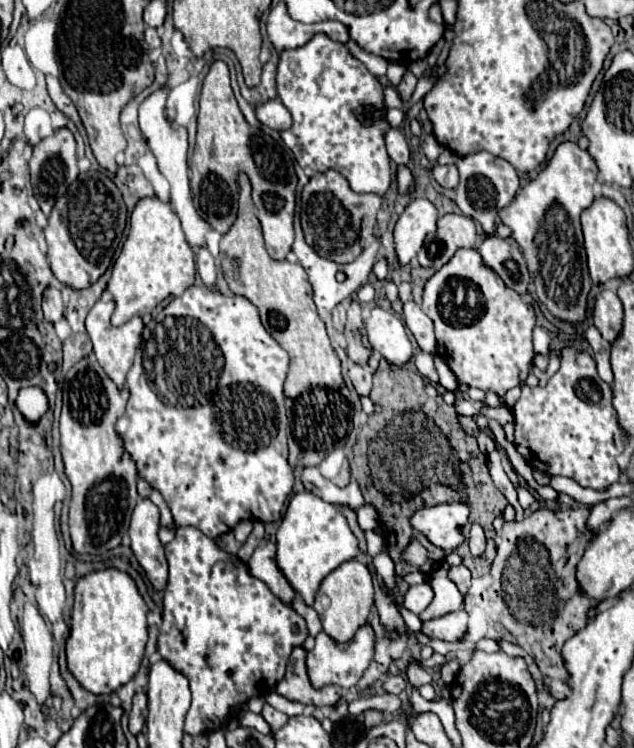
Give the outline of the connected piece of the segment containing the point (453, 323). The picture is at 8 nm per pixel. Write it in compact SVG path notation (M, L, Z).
M458 249L452 261L430 277L424 287L422 311L436 325L436 353L452 369L458 385L504 395L528 377L534 359L534 307L500 281L500 275L484 265L476 249Z

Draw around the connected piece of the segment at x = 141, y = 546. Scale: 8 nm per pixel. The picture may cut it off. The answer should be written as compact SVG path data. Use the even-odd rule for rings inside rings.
M140 499L130 521L130 545L154 589L164 589L168 579L168 561L164 557L164 545L158 539L158 531L160 509L150 499Z

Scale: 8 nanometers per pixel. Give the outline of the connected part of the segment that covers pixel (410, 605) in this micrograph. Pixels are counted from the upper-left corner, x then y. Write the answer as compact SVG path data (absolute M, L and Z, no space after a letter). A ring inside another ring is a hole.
M428 583L414 585L404 595L404 607L410 609L414 615L420 615L432 601L432 587Z

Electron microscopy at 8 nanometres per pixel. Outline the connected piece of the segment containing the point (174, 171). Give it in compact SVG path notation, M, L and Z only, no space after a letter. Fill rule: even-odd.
M160 87L154 93L150 93L142 105L140 105L140 129L158 161L158 171L168 179L170 183L170 205L174 207L174 211L178 213L180 221L182 221L182 229L186 235L186 241L190 245L192 251L200 249L200 245L206 247L206 233L212 231L212 227L198 215L194 201L192 201L192 191L190 191L190 183L188 183L188 161L186 161L186 153L188 153L188 133L186 127L174 127L174 123L168 119L166 115L166 97L170 93L170 87Z

